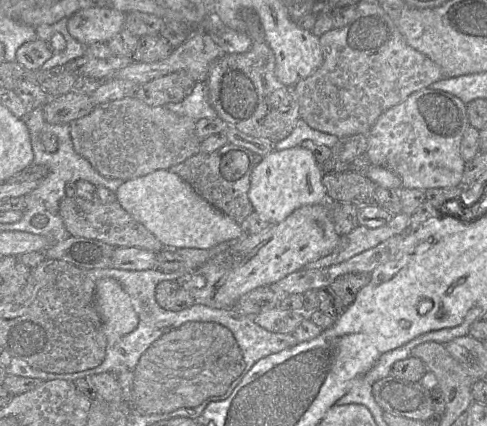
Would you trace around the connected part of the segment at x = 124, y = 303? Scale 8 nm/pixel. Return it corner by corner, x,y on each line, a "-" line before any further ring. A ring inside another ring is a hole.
99,279
95,285
94,303
103,322
107,341
117,342
136,329
138,315
129,295
117,280

